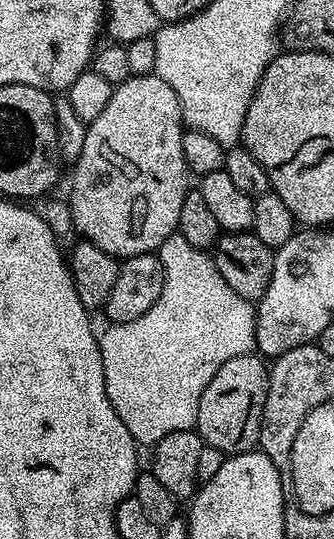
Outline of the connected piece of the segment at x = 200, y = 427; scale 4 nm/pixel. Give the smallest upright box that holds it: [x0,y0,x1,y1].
[195,353,269,457]

